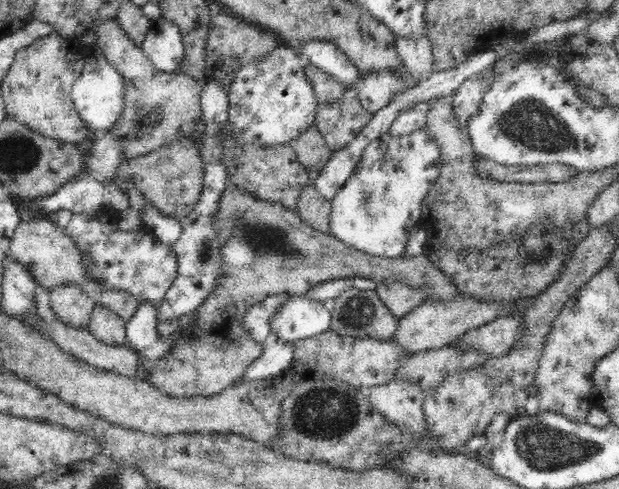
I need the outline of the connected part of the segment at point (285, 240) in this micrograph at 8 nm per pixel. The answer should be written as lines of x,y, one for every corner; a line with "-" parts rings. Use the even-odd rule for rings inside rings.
228,180
222,197
218,203
218,213
213,216
217,232
223,237
220,253
221,274
217,277
216,287
200,305
197,311
196,323
202,337
196,337
193,349
188,346
175,348
162,359
140,358
140,367
144,379
147,379
158,389
172,397
185,398
192,396
210,397
223,392
240,383
239,379
245,374
246,368
263,354
265,346
250,339
241,327
241,321
246,310
249,310
266,299
278,294
304,295
312,286
320,282
346,277
368,277
377,284
384,281
405,283
412,287
425,285
429,292
427,299
431,301
452,301
458,297
459,291
450,276
446,276
442,269
432,263
426,253
412,257
376,257
358,251
342,243
330,233
322,233
306,224
294,210
284,208
280,203
264,201
238,187
232,180

